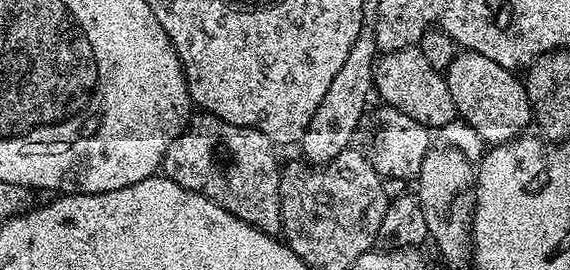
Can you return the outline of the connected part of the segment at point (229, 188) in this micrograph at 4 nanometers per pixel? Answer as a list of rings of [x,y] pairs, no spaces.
[[[203,115],[200,118],[199,122],[188,124],[183,134],[165,151],[162,176],[191,193],[205,195],[205,199],[217,203],[217,207],[229,211],[229,215],[252,225],[257,231],[282,234],[281,160],[275,154],[275,142],[261,131],[225,123],[220,117]]]

